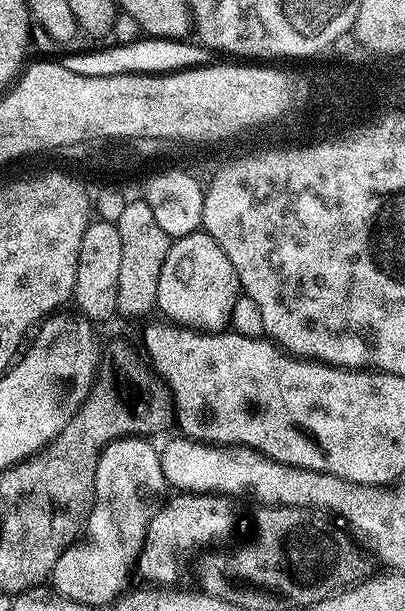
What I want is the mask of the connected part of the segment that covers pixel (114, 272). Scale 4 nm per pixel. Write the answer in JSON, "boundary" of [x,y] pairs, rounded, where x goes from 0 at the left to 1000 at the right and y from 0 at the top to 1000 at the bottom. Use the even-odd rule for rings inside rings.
{"boundary":[[[232,358],[205,376],[205,396],[195,396],[195,429],[185,442],[185,468],[178,489],[190,491],[188,509],[222,527],[269,524],[291,516],[294,494],[294,434],[304,403],[294,376],[279,360]]]}

